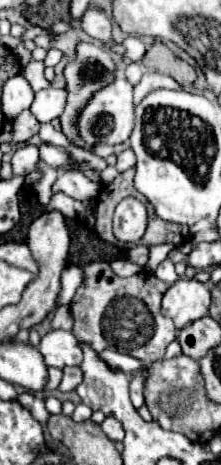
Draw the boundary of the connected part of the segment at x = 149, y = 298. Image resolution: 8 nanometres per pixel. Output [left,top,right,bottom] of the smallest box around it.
[71,262,177,366]

